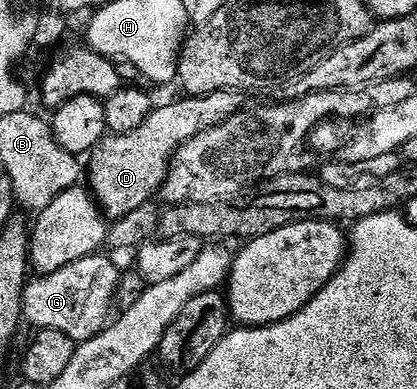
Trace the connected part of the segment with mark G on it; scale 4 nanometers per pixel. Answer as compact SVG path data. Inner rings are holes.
M98 252L89 258L75 260L50 274L34 277L25 287L25 295L22 297L24 321L37 326L38 331L54 330L67 335L83 328L95 328L97 331L105 329L107 324L101 321L99 306L102 300L107 302L112 295L116 295L123 274L117 271L111 259L103 255Z

